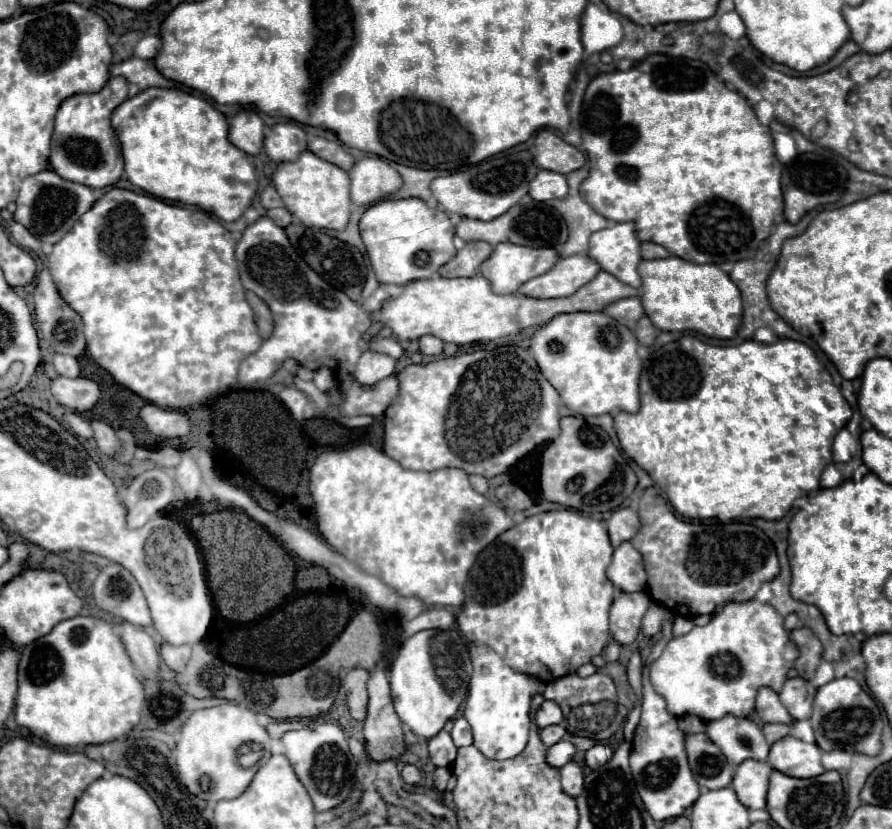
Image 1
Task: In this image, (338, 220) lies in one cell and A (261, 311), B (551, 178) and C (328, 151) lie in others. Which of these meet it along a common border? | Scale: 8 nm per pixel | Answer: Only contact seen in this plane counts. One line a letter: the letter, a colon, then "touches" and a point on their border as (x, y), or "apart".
A: apart
B: apart
C: touches (328, 160)

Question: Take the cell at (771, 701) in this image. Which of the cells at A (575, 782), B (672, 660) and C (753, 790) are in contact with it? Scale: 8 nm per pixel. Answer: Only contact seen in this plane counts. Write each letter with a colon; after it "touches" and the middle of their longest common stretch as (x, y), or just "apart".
A: apart
B: touches (757, 693)
C: apart

